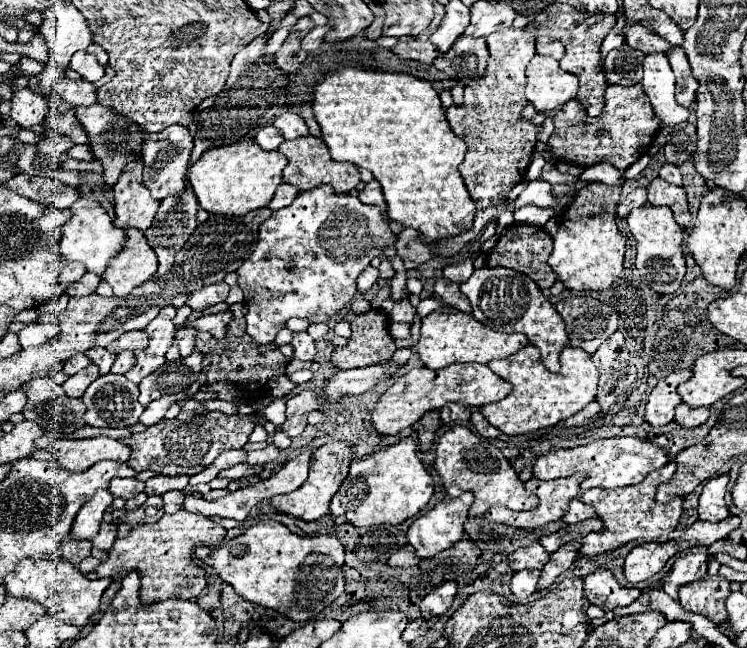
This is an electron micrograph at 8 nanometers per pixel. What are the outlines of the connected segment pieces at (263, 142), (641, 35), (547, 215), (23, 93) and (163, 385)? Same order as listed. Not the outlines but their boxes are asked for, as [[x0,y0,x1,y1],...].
[[255,125,283,151],[625,23,673,53],[515,207,555,227],[11,89,49,129],[138,349,205,405]]

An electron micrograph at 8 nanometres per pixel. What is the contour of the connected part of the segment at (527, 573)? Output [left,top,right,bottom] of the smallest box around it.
[511,569,541,599]

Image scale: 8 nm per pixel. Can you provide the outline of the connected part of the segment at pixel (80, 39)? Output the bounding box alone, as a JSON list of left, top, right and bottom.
[41,3,91,69]

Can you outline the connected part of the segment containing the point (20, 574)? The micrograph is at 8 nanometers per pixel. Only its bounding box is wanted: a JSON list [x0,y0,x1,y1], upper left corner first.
[5,559,111,627]

